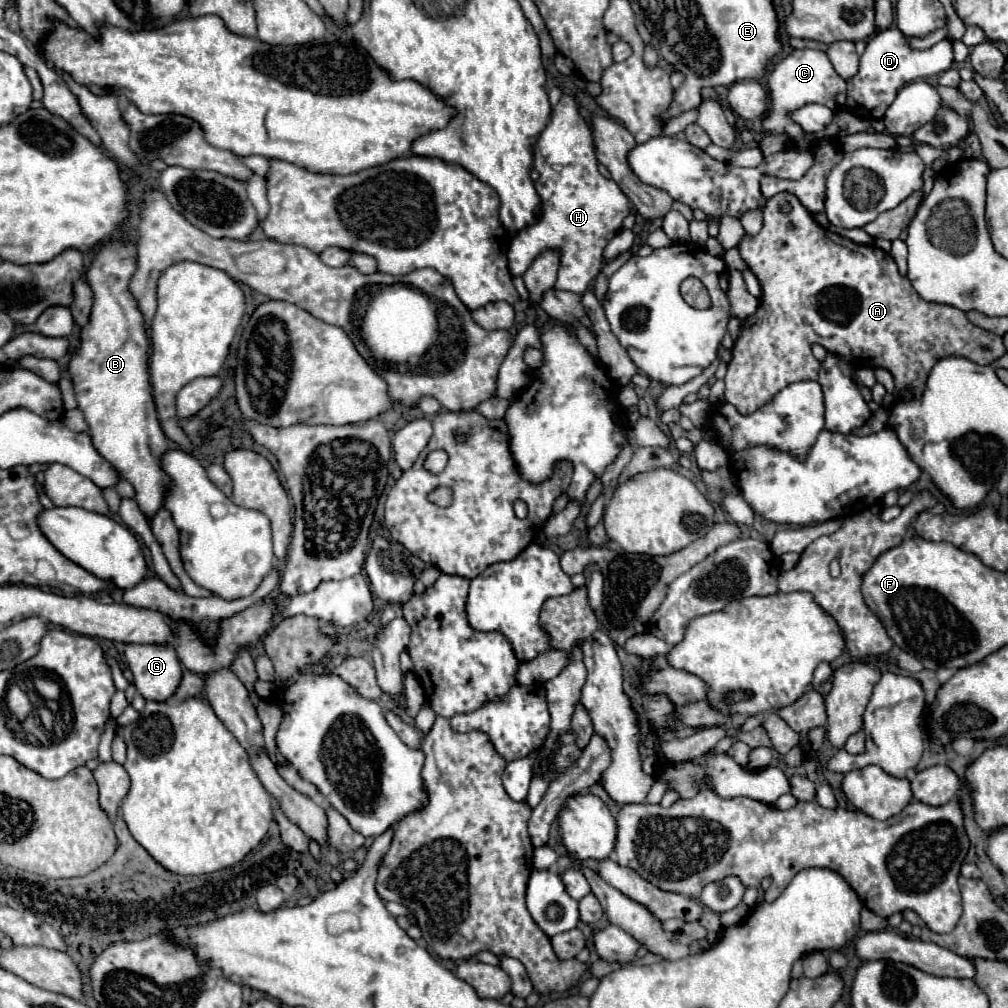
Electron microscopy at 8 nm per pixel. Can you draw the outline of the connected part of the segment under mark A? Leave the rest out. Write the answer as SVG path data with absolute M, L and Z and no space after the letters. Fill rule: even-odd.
M784 191L770 197L764 207L764 225L760 233L744 235L736 249L740 251L748 269L758 277L762 285L760 307L754 315L742 321L740 337L734 343L732 361L724 377L726 383L724 401L734 405L742 415L750 415L756 409L760 409L790 383L816 379L818 359L812 355L814 343L820 343L826 351L844 357L854 369L862 369L862 367L888 369L896 381L896 389L898 391L910 389L914 397L918 397L920 391L924 389L928 373L932 371L936 361L940 361L944 355L946 357L956 355L954 349L958 345L962 345L962 351L958 349L958 353L964 355L968 353L968 359L976 361L978 365L988 365L1006 353L1002 345L1002 337L972 325L966 319L964 311L950 305L928 303L922 297L918 297L908 277L900 277L894 259L886 251L882 251L876 245L858 245L818 225L818 221L814 221L814 215L798 201L794 193ZM782 201L788 201L792 205L792 211L788 215L778 211L778 203ZM942 325L954 327L964 343L960 343L958 339L956 345L946 345L948 341L946 335L944 339L940 339Z

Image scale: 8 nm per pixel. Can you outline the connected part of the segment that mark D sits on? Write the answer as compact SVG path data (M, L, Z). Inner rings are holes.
M896 27L884 29L882 33L872 35L872 39L868 41L866 51L860 57L860 71L856 73L858 81L856 81L856 75L846 81L846 85L848 85L846 87L846 95L848 95L846 107L864 119L882 119L882 115L892 105L896 91L900 87L904 87L906 83L910 83L918 77L938 75L938 73L950 69L952 63L954 63L952 43L948 39L936 43L928 51L914 51L908 45L906 37L902 37L902 33L898 33Z

